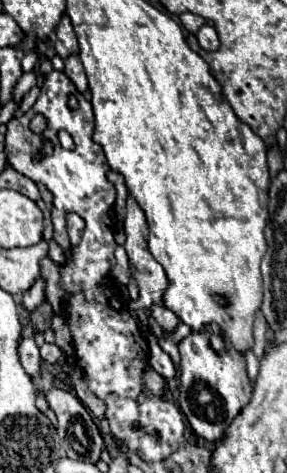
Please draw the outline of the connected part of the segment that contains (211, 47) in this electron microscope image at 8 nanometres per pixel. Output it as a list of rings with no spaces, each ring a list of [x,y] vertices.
[[[203,25],[199,31],[197,31],[197,41],[203,49],[207,51],[217,51],[219,49],[219,37],[217,37],[217,31],[211,27],[211,25]]]

